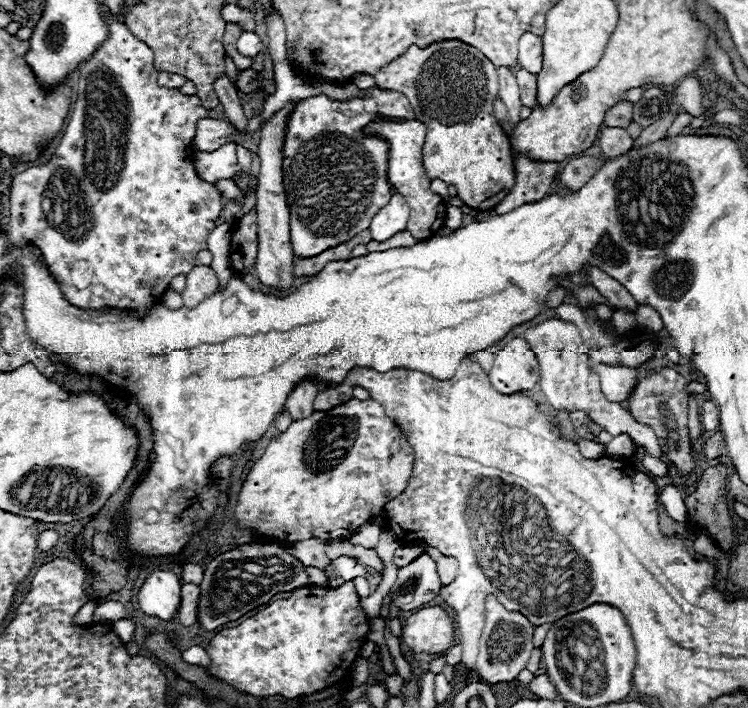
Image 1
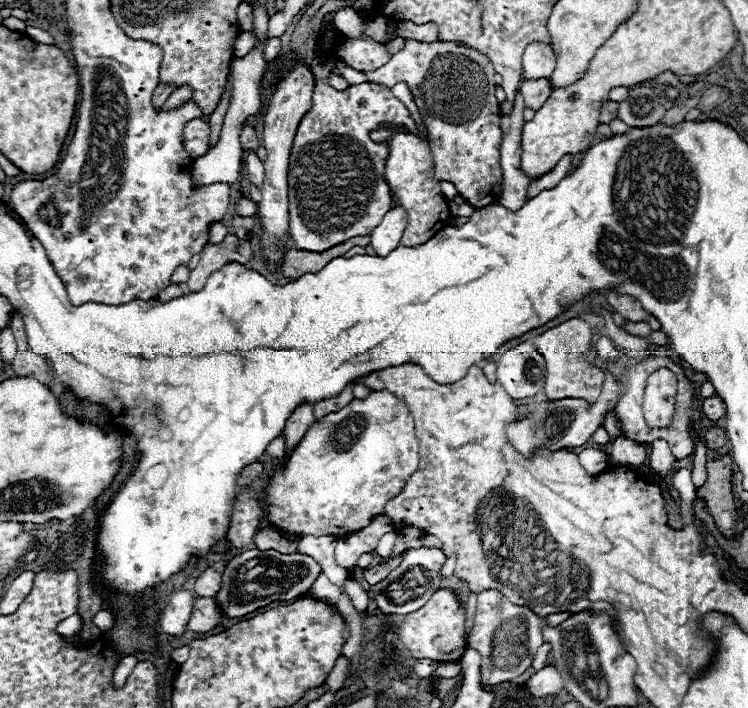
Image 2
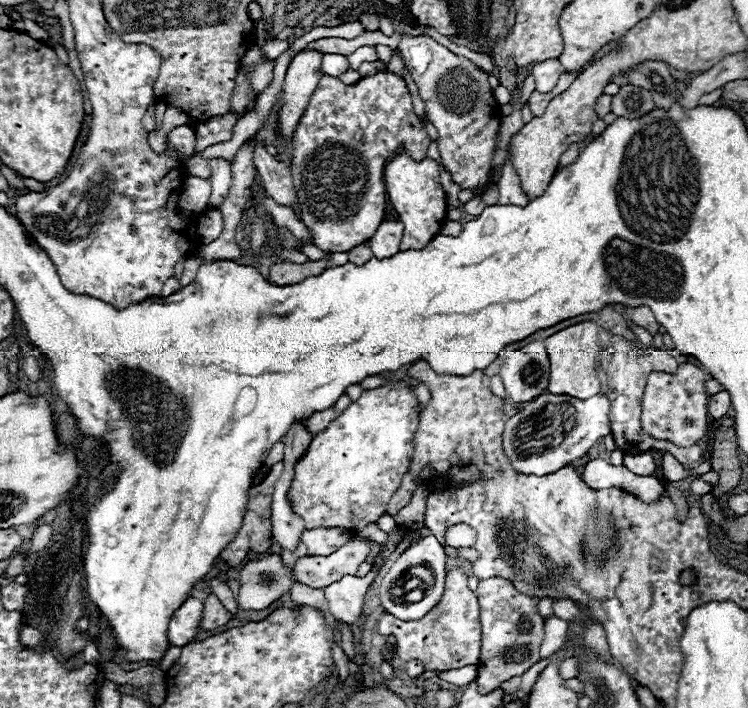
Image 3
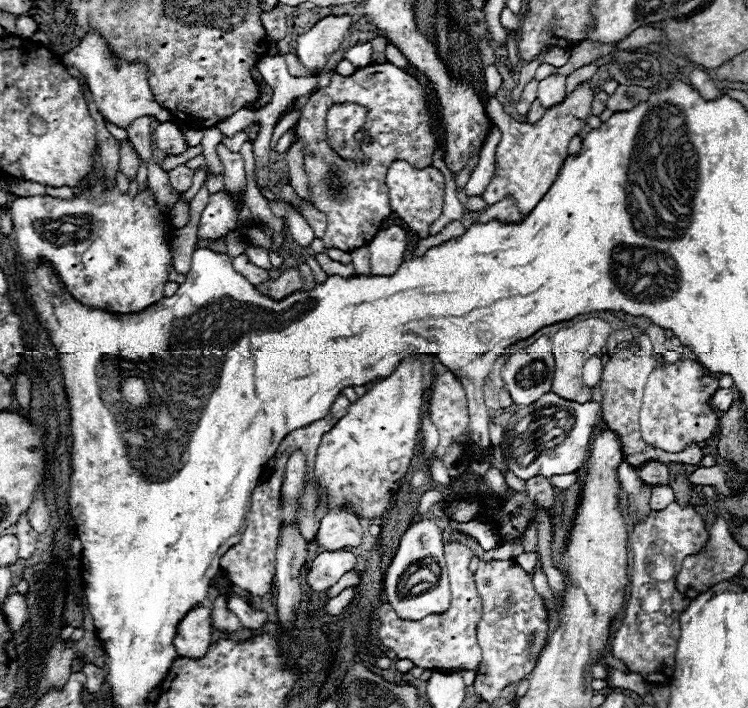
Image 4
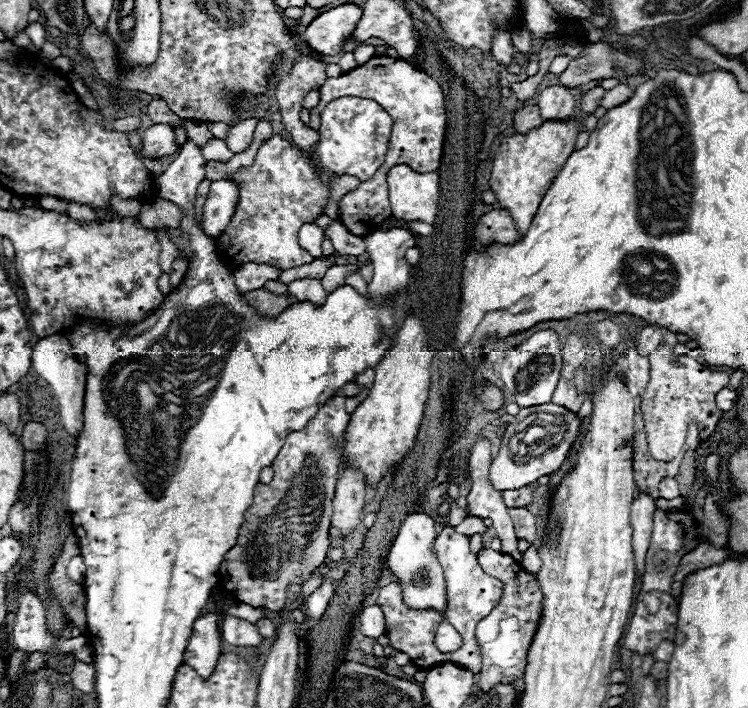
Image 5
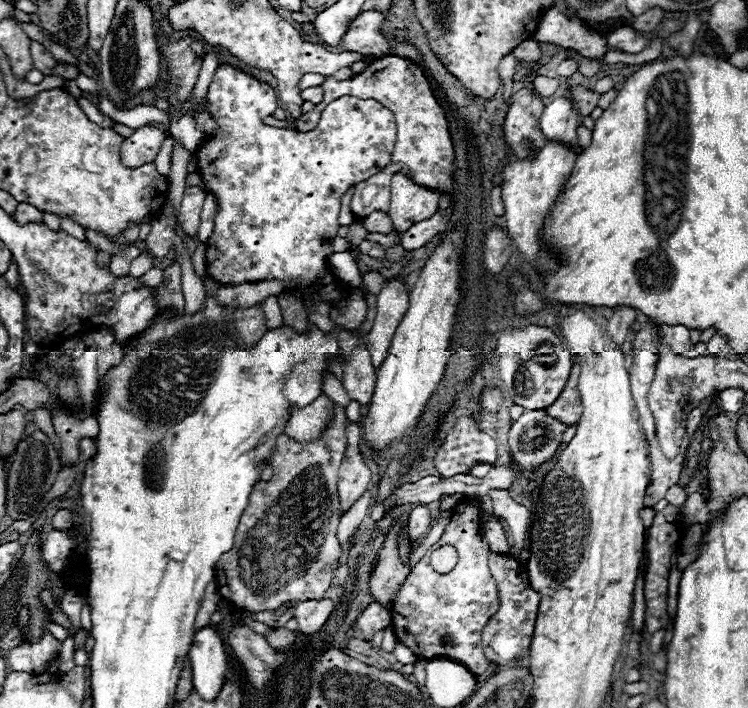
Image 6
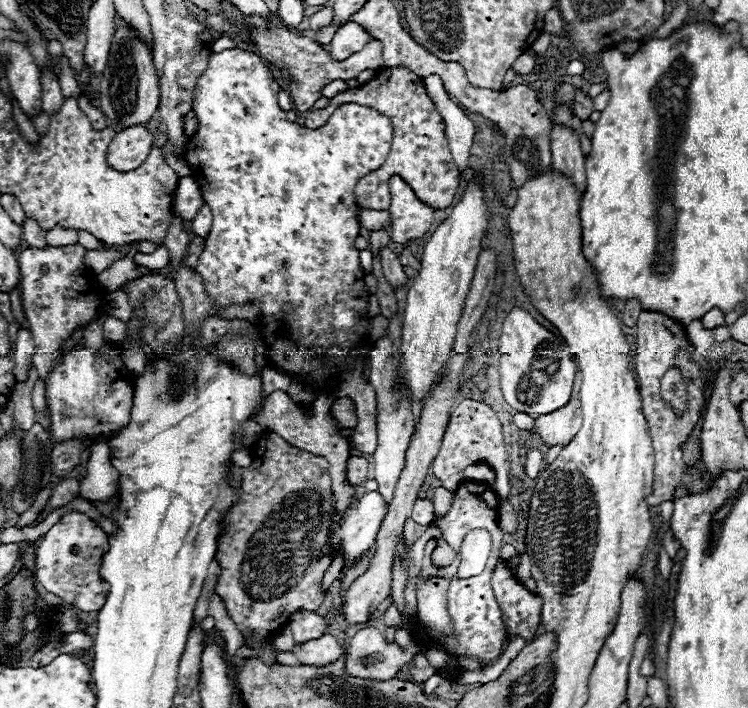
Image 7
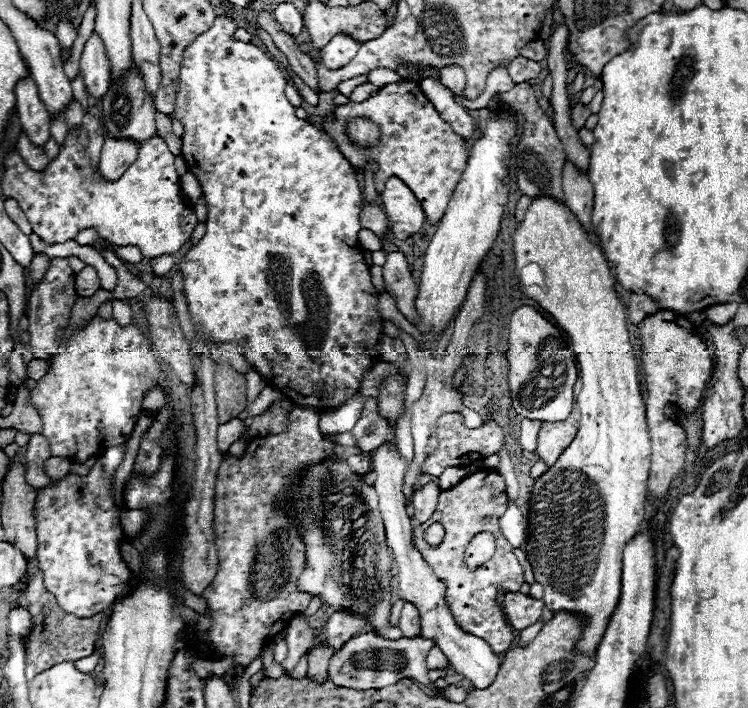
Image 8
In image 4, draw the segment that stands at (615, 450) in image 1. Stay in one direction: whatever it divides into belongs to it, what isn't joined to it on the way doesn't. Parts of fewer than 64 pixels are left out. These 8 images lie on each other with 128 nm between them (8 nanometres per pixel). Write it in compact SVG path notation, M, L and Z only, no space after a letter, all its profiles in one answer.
M646 462L636 468L636 474L648 484L668 484L668 468L662 462Z

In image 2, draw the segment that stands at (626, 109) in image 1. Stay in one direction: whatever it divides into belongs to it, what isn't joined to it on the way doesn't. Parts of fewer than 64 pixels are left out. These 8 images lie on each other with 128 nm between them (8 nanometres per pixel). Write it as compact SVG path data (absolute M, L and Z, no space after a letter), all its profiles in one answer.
M606 102L606 106L600 112L600 122L610 124L616 118L618 118L618 102Z

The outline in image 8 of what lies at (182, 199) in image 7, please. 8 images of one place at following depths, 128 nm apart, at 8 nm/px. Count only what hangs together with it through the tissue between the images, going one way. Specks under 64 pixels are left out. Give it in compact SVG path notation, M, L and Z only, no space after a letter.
M190 172L184 174L184 176L180 176L180 188L182 188L184 200L190 202L190 204L196 204L202 198L202 188L200 188L196 176L190 174Z

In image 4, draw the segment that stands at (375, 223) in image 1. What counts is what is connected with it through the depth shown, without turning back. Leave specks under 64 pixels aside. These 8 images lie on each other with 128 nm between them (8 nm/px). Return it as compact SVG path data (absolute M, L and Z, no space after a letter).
M400 226L378 230L370 240L370 262L374 274L394 274L406 252L406 232Z

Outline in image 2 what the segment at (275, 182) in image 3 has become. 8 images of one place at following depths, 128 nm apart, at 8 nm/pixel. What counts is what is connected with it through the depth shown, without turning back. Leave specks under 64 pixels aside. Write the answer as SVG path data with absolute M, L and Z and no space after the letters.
M244 122L242 124L242 130L240 130L240 142L242 142L242 146L244 146L244 150L256 150L260 144L258 144L258 138L256 138L256 132L254 132L254 128L248 124L248 122Z

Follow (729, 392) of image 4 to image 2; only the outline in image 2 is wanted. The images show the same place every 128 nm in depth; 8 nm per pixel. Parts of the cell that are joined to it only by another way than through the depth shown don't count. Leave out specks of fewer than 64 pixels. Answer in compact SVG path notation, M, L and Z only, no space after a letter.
M712 396L712 398L706 398L702 402L702 412L708 420L712 422L718 422L722 416L724 416L724 402L720 402L718 396Z

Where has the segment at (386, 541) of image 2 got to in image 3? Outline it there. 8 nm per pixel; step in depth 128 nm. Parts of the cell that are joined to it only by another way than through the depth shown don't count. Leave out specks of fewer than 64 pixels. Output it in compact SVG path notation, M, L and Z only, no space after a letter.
M370 524L370 526L362 528L362 530L358 530L358 536L366 536L366 534L370 534L370 536L374 538L374 542L378 542L378 544L382 544L382 546L384 546L386 540L388 540L388 534L382 532L382 530L378 530L376 524Z

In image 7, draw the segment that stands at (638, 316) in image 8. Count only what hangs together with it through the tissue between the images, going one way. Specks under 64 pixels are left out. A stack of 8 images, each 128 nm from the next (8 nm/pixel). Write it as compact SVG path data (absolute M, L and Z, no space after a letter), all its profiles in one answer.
M626 300L624 310L620 312L622 326L634 326L636 324L636 318L640 316L640 312L642 312L642 308L640 308L640 302L638 300Z

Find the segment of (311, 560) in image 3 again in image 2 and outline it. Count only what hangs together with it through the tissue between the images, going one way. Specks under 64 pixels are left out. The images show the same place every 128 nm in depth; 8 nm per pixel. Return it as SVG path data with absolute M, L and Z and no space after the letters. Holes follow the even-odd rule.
M384 514L376 516L364 530L358 530L356 534L348 534L346 538L338 540L336 562L340 566L344 566L346 570L352 568L362 554L372 552L376 548L382 534L392 532L392 530L394 530L394 526L388 516L384 516ZM246 550L234 556L222 572L222 586L214 596L224 618L240 618L256 608L268 606L272 600L292 600L310 590L320 574L320 566L304 554L280 554L276 550Z

